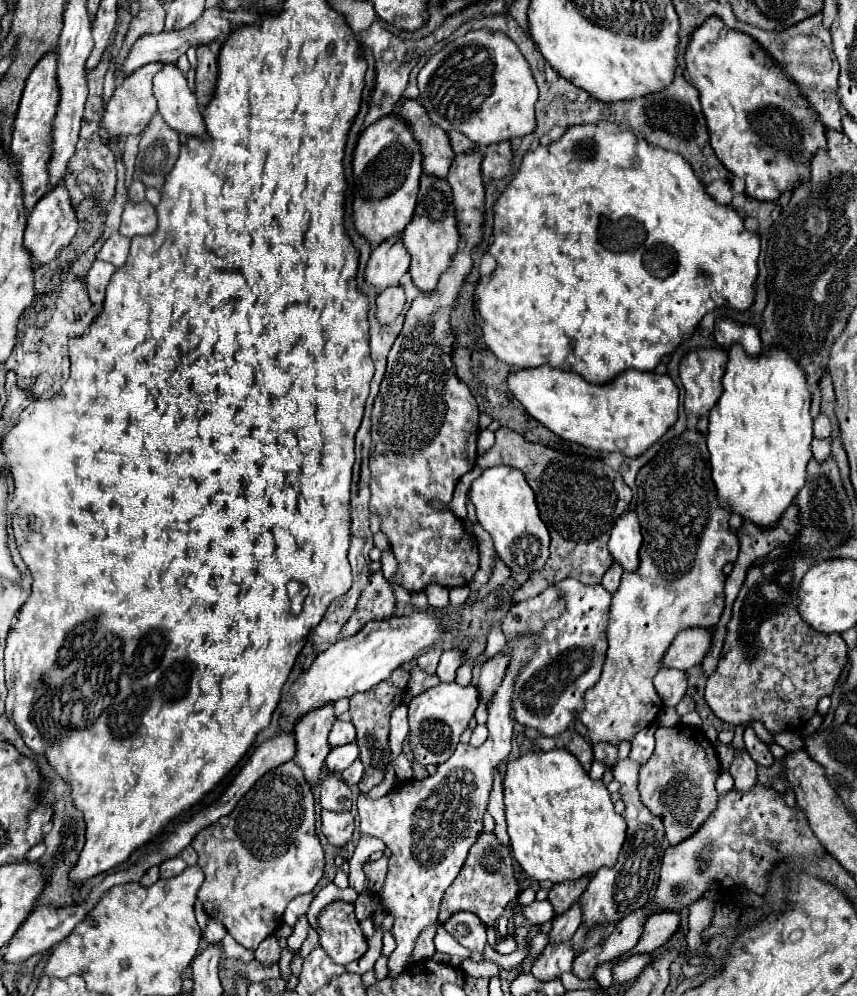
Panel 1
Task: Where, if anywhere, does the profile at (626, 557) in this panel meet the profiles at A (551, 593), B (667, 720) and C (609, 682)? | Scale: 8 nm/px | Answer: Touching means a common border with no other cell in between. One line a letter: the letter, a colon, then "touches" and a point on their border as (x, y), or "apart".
A: apart
B: apart
C: touches (641, 543)

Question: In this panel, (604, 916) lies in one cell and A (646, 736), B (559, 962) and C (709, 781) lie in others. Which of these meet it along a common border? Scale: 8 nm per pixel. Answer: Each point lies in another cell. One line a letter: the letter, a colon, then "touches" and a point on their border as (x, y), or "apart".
A: touches (634, 760)
B: touches (582, 910)
C: touches (649, 808)

